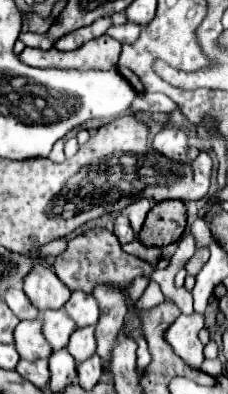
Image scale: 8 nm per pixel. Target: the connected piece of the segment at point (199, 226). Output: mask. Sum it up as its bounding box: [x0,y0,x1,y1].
[190,218,212,250]

